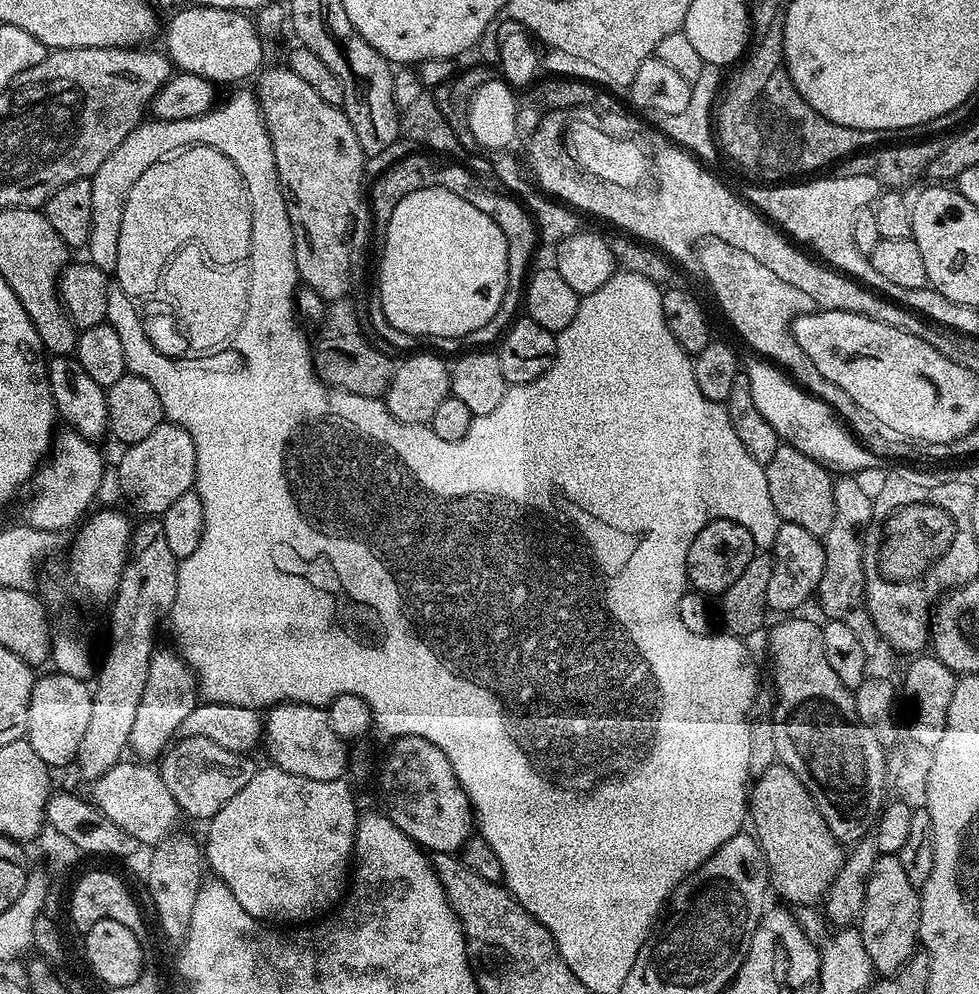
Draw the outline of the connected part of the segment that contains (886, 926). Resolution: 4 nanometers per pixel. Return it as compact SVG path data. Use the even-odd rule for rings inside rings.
M880 854L874 862L873 872L869 874L868 884L865 886L864 908L859 914L858 929L873 969L881 977L895 976L896 971L911 956L916 955L920 939L920 893L912 885L910 878L906 878L906 870L902 870L899 855Z

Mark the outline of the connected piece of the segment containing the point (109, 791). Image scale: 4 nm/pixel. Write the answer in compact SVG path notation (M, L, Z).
M121 762L106 770L106 774L91 785L90 796L100 812L106 814L114 826L122 826L137 845L155 846L168 839L175 829L172 827L176 824L176 815L180 816L182 811L155 767L144 762L131 763Z

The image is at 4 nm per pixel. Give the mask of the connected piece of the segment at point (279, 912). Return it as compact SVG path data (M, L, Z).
M275 766L267 767L256 770L253 777L250 778L250 782L246 783L246 786L242 787L242 790L239 790L234 798L230 798L215 816L207 821L208 848L206 844L206 864L207 867L209 864L216 871L213 872L215 879L222 881L230 890L230 894L234 894L234 898L238 898L238 906L242 906L242 910L246 910L246 914L250 914L254 919L265 922L280 922L276 920L308 922L321 914L327 913L341 899L342 893L345 891L346 877L350 872L350 861L354 856L352 847L356 841L356 821L358 819L356 800L352 797L351 790L344 785L345 781L343 779L318 782L314 778L302 778L298 774L284 772L281 768Z

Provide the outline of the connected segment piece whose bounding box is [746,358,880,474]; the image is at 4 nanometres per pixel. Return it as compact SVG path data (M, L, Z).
M754 358L747 367L751 393L762 416L775 428L787 444L792 444L808 457L833 466L844 474L860 474L880 464L880 458L856 440L853 433L839 420L832 408L794 383L777 365Z

